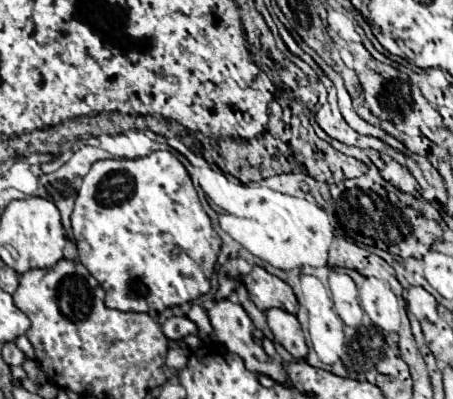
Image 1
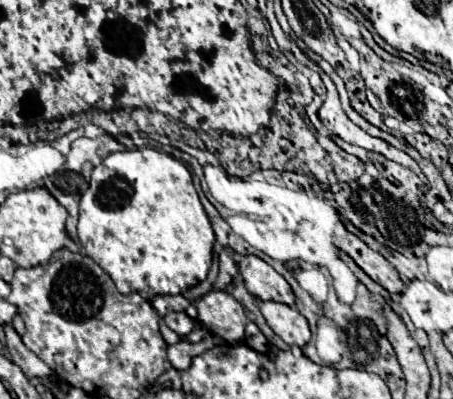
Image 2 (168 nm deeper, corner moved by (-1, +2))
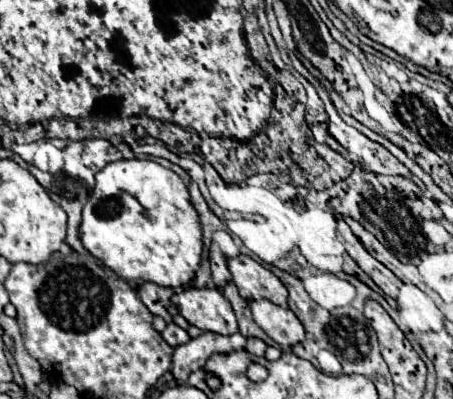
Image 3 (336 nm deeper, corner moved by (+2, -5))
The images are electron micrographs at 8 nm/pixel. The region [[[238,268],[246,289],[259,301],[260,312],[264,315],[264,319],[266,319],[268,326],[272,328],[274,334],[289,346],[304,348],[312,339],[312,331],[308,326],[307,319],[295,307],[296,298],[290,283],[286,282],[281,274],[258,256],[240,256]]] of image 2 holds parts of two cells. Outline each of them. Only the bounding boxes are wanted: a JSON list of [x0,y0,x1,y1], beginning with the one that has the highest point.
[[238,256,296,307],[259,301,312,348]]

